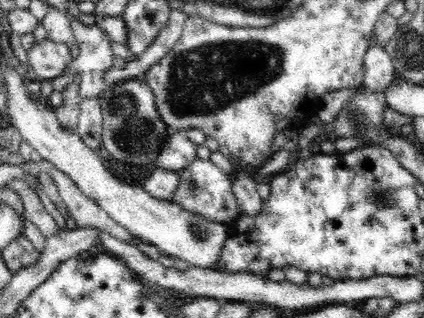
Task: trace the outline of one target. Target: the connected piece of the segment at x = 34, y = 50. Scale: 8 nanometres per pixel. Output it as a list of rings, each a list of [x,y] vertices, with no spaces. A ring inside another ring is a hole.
[[[49,39],[35,42],[27,50],[29,63],[39,79],[52,80],[65,72],[67,66],[74,60],[70,56],[70,47],[63,42],[54,42]]]

